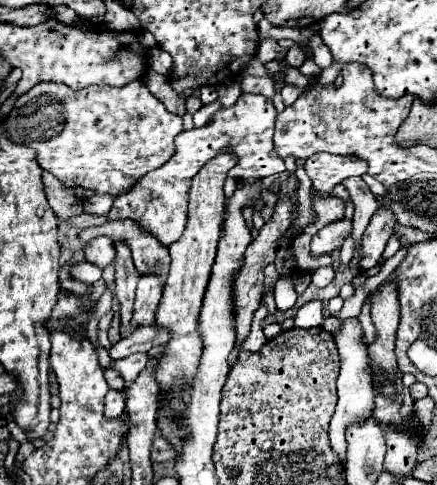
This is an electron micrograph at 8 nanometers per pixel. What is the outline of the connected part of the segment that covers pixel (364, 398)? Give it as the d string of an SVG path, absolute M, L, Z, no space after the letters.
M344 319L340 323L340 331L334 333L334 341L340 351L340 375L338 375L338 405L330 423L330 443L334 453L344 457L346 439L344 431L348 425L370 417L374 407L374 389L372 389L372 367L368 359L368 345L364 343L364 331L358 319Z

